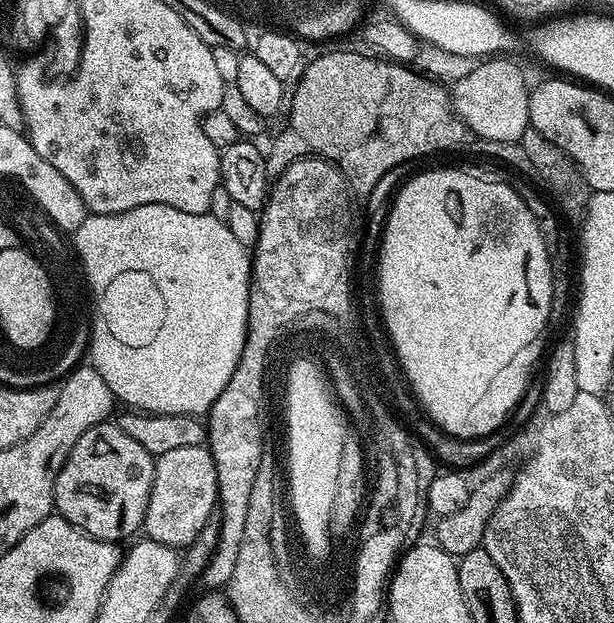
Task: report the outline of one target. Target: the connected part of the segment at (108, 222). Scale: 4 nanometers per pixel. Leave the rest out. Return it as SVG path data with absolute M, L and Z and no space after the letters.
M143 205L121 213L91 214L82 223L82 227L78 227L74 241L76 241L76 253L84 264L85 275L88 276L87 288L94 302L94 316L90 321L90 355L92 351L90 364L98 371L98 375L102 375L102 379L106 379L106 387L110 387L117 402L124 404L125 401L128 404L125 406L149 415L154 413L207 414L238 366L248 331L248 286L249 278L252 276L252 262L249 250L244 249L242 243L238 243L238 239L234 239L227 221L219 221L209 212L190 215L190 211L178 211L178 207L169 205Z

